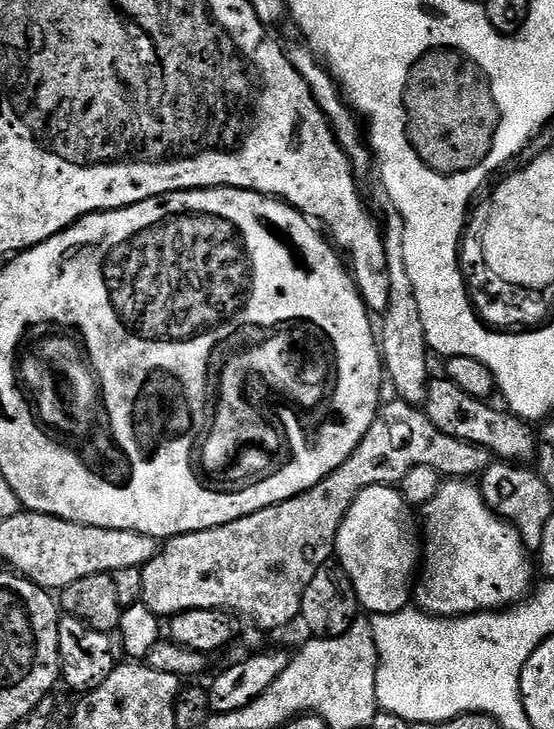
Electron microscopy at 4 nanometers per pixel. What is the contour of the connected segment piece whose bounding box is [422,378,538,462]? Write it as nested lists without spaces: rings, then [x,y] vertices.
[[[447,378],[429,379],[428,393],[424,399],[422,410],[438,426],[442,434],[450,434],[459,440],[465,440],[471,444],[482,446],[486,451],[492,453],[493,457],[504,462],[532,462],[536,458],[536,446],[538,443],[538,432],[527,420],[519,420],[507,410],[499,412],[491,408],[491,403],[470,398],[454,382]]]

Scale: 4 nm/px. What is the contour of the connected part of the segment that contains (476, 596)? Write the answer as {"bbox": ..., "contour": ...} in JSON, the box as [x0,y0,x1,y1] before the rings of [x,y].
{"bbox":[414,478,534,616],"contour":[[[452,478],[447,482],[441,483],[438,494],[434,494],[434,498],[422,509],[422,567],[418,572],[418,583],[414,588],[414,604],[415,607],[421,608],[422,611],[428,612],[432,616],[473,616],[475,612],[498,612],[505,608],[512,607],[513,604],[519,604],[533,591],[532,584],[532,568],[534,572],[534,560],[530,557],[529,549],[524,547],[520,531],[512,524],[508,523],[504,517],[499,516],[486,501],[484,495],[481,494],[479,487],[475,483],[465,482],[460,478]]]}

